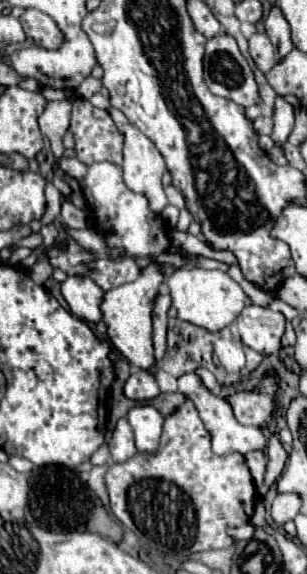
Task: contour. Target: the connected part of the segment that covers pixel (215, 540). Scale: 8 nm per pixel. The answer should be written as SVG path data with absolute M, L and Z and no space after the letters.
M185 401L173 415L165 417L159 451L147 455L137 453L125 463L111 465L105 475L105 481L107 481L113 515L127 529L131 529L141 539L141 543L145 543L151 549L159 549L161 553L171 557L173 555L187 557L197 551L231 547L235 541L233 537L227 535L227 527L239 527L249 523L257 497L243 455L233 453L233 455L217 457L215 453L211 453L209 433L191 401Z

